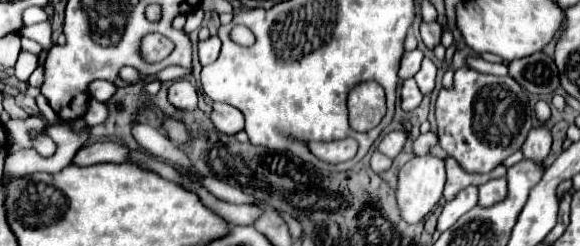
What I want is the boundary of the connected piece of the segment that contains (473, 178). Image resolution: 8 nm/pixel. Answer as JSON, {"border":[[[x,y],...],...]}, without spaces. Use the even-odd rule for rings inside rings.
{"border":[[[448,158],[448,160],[446,160],[446,172],[448,172],[448,182],[446,182],[446,188],[444,188],[444,198],[446,198],[446,200],[454,198],[462,188],[466,188],[466,186],[470,186],[470,184],[482,186],[482,184],[486,184],[486,182],[492,180],[492,178],[506,176],[506,168],[504,168],[504,166],[498,166],[498,168],[494,168],[494,170],[488,172],[488,174],[464,172],[454,158]]]}

